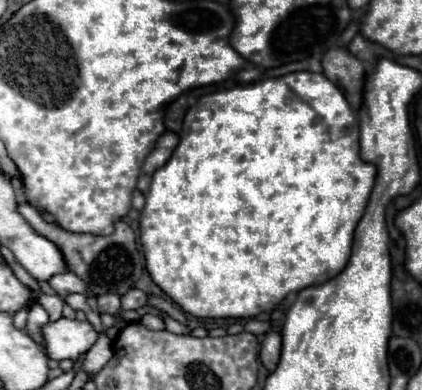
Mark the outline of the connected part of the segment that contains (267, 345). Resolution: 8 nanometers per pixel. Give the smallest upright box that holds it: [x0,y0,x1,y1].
[260,332,282,370]

